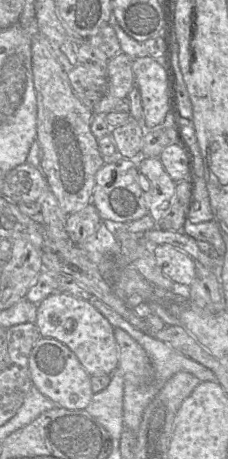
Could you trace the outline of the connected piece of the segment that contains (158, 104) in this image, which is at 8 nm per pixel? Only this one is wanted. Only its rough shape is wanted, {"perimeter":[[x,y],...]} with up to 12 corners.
{"perimeter":[[133,59],[143,127],[165,124],[169,110],[163,64]]}

